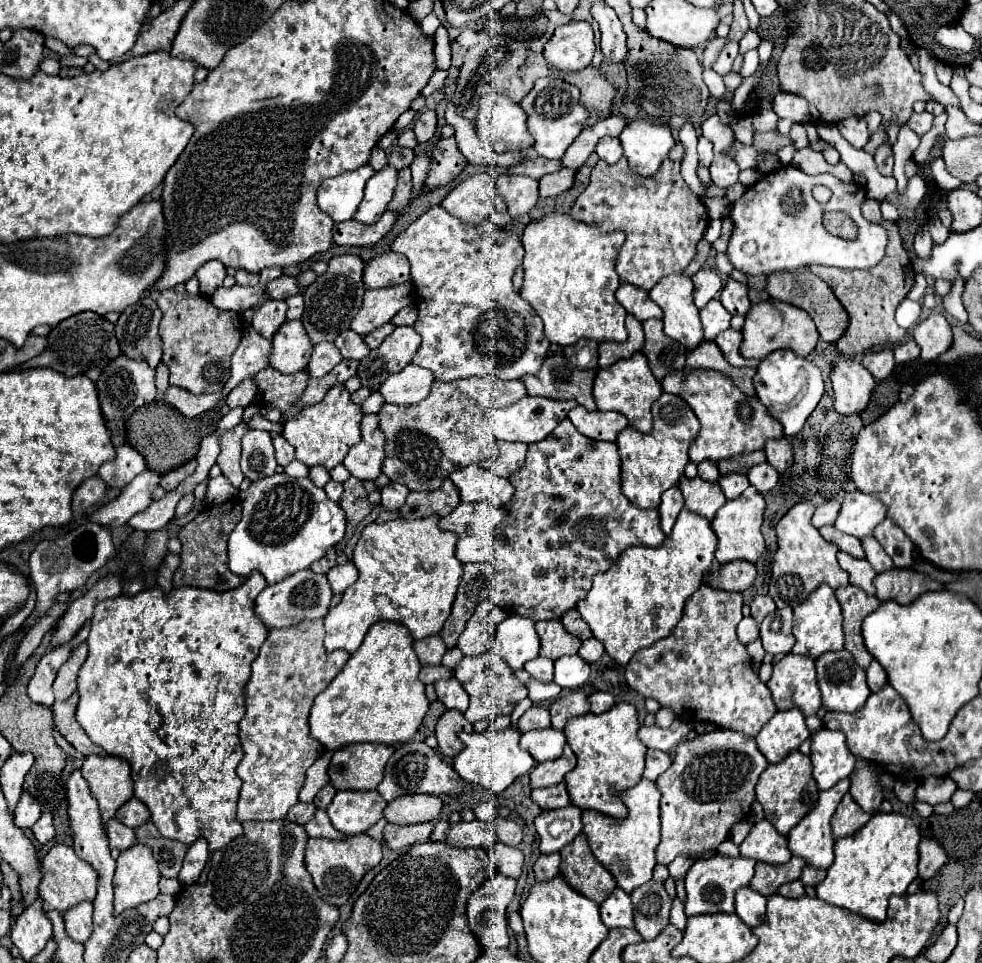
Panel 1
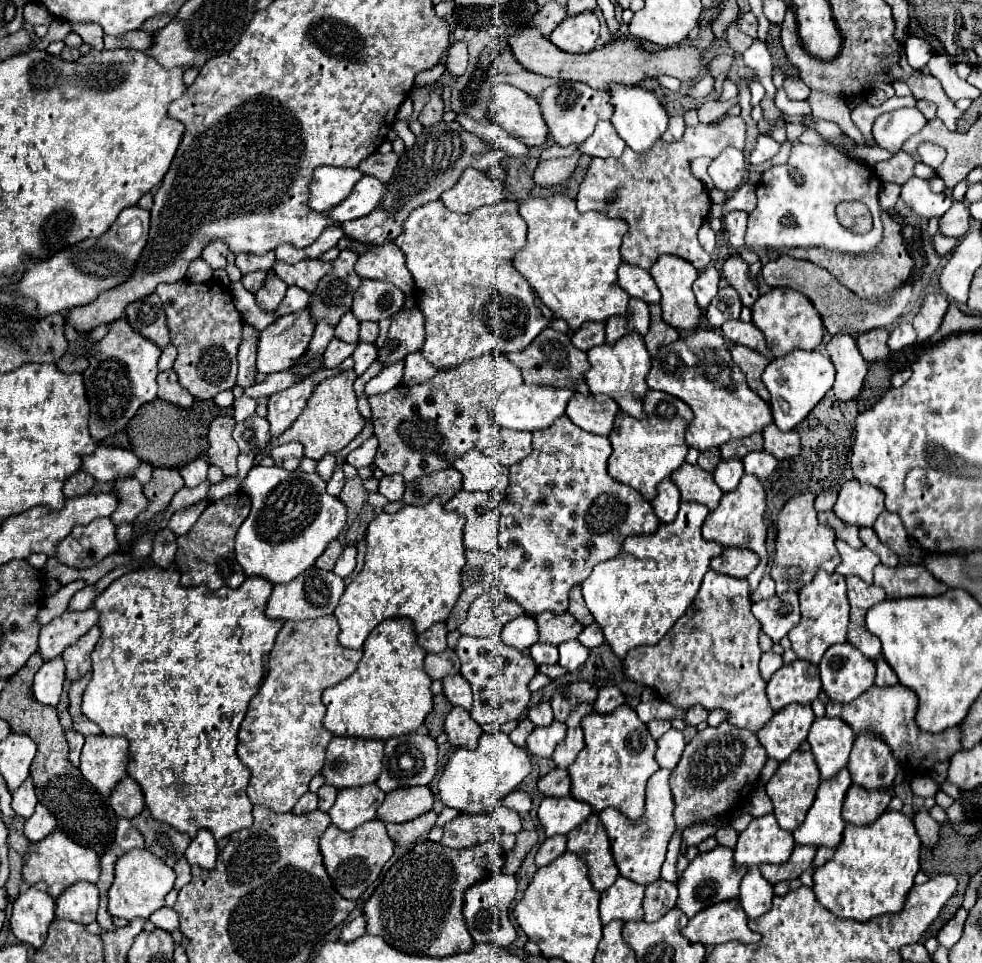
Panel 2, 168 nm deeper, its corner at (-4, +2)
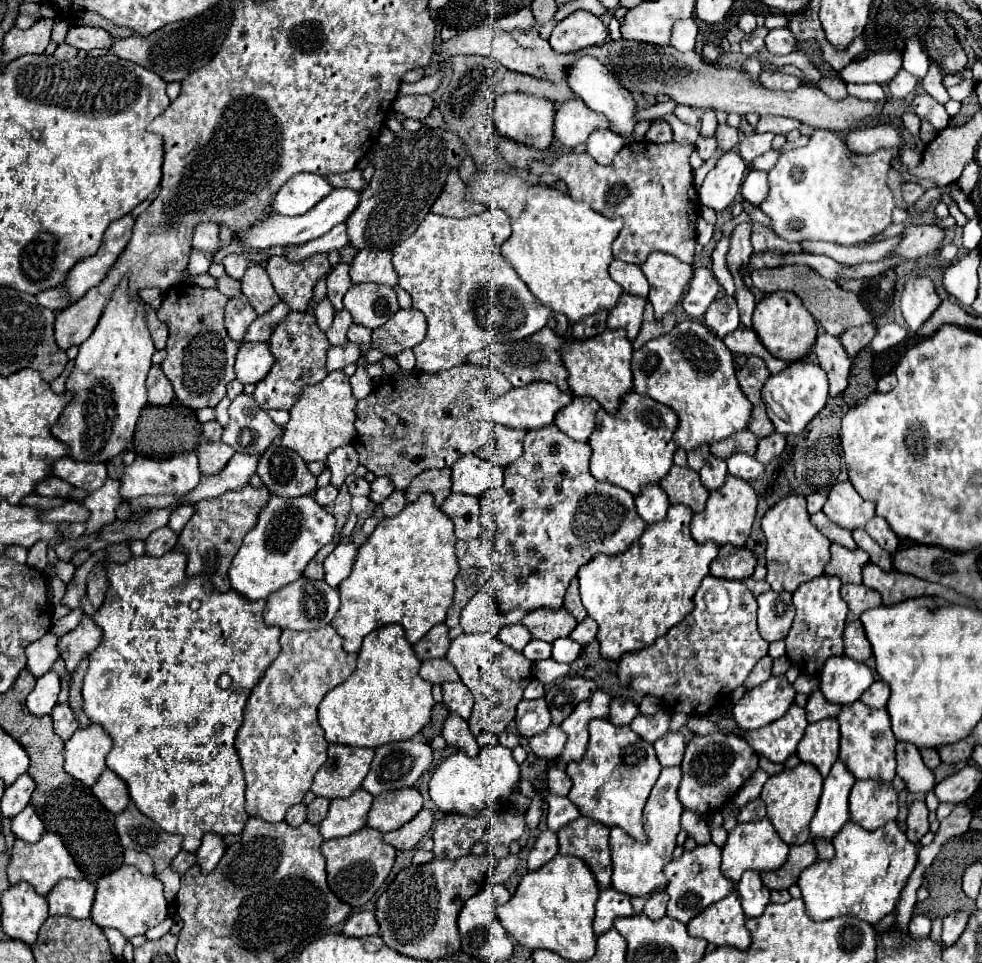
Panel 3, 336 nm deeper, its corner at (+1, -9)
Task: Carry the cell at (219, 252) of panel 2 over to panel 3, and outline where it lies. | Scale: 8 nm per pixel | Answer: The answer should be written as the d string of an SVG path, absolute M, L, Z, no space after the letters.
M200 224L194 232L194 248L212 256L220 250L220 236L218 236L220 228L216 224Z

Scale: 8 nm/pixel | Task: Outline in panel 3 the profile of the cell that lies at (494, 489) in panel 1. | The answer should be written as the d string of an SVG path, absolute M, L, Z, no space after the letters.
M466 454L452 466L452 492L456 494L482 496L490 488L502 488L502 484L502 470L476 454Z

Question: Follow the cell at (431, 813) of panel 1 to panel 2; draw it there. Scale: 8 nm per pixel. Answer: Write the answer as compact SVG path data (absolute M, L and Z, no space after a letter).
M427 785L401 787L387 793L385 801L377 809L377 817L385 823L405 823L419 817L433 807L433 793Z

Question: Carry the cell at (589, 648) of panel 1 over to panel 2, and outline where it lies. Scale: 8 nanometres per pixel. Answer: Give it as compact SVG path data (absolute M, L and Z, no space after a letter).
M591 623L591 625L587 625L583 631L581 631L581 635L577 637L585 647L589 647L589 649L593 649L593 647L599 647L603 641L605 641L605 637L603 637L603 631L601 631L601 627L597 625L597 623Z

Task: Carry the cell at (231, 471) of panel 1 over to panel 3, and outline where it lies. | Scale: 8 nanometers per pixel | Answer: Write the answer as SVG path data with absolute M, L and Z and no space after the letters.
M206 422L204 432L198 444L198 460L200 472L204 476L216 476L222 472L226 462L232 458L234 450L222 442L222 426L218 422Z

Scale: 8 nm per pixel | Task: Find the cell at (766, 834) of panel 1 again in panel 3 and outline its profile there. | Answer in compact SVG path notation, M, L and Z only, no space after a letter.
M768 818L748 824L738 824L730 834L728 842L722 848L722 874L730 878L732 882L738 882L744 870L756 870L756 872L768 872L784 866L790 846L778 836L774 826Z

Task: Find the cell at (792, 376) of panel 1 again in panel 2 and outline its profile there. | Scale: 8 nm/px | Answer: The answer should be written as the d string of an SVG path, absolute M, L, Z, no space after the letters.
M791 351L785 357L777 357L769 363L763 373L763 383L771 393L771 413L773 421L781 431L789 431L797 427L809 411L825 397L825 393L833 387L835 367L831 359L819 351Z

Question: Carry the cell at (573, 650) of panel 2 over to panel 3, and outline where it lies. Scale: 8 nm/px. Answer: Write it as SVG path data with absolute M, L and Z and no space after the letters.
M558 638L552 642L552 658L562 664L572 664L580 656L580 644L570 638Z

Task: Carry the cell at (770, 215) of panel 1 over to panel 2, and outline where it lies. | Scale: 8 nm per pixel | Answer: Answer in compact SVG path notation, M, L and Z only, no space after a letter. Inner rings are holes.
M793 145L787 163L773 165L757 183L757 207L749 213L745 243L755 251L773 247L825 247L853 255L867 253L881 241L883 233L879 189L881 179L869 165L853 163L853 159L833 147ZM841 201L863 201L873 215L873 229L869 233L845 229L835 217L835 207Z

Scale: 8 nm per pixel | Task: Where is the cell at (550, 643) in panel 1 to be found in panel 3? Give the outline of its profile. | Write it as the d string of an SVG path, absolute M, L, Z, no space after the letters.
M540 608L536 612L528 612L522 624L530 630L532 638L544 640L544 642L568 638L572 628L576 628L576 620L566 612L566 608L560 608L560 610Z

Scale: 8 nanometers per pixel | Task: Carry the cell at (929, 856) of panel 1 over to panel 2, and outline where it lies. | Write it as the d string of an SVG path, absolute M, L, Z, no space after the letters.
M921 809L915 813L913 817L913 823L915 823L915 829L923 841L925 847L933 847L939 839L939 823L929 815L929 809Z

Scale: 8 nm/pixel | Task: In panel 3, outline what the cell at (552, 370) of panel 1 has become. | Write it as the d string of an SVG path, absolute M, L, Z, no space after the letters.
M542 328L540 332L520 340L520 342L510 342L510 344L490 344L484 350L472 352L466 362L476 364L476 366L490 366L502 372L512 386L526 386L532 382L552 382L556 384L562 392L570 392L568 386L568 372L562 362L562 348L566 346L566 340L556 336L550 328Z

